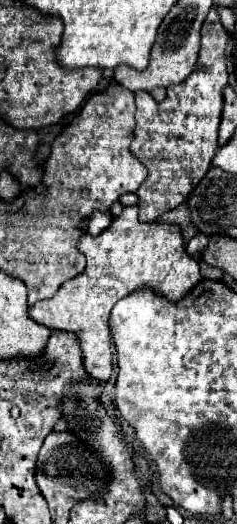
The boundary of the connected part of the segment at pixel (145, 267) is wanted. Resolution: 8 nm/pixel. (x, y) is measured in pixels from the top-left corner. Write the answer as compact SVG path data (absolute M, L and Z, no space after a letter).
M126 206L98 236L82 234L78 250L86 256L84 272L66 282L54 298L30 306L28 314L46 328L74 334L80 340L84 370L92 378L106 382L112 374L113 349L108 320L114 304L144 286L168 302L178 302L200 282L200 268L198 262L186 254L178 226L142 224L136 206Z

